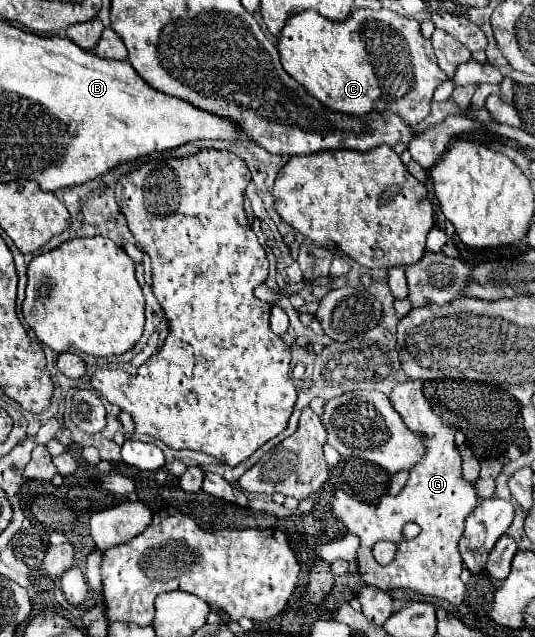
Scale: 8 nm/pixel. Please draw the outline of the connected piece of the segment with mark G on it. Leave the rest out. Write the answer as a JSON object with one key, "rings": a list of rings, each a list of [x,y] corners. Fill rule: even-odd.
{"rings":[[[408,379],[396,385],[390,393],[390,401],[410,429],[426,435],[424,459],[410,469],[408,485],[400,491],[400,495],[382,495],[378,503],[366,503],[360,501],[354,491],[332,493],[332,515],[340,519],[350,533],[360,537],[358,569],[366,585],[382,591],[392,591],[400,587],[412,589],[414,593],[440,597],[454,605],[460,605],[464,601],[466,585],[460,581],[464,565],[458,553],[458,541],[464,533],[464,519],[478,503],[474,483],[462,481],[462,457],[454,443],[456,431],[432,413],[430,403],[422,393],[420,379]],[[408,521],[416,521],[420,525],[420,535],[416,535],[414,539],[402,537],[402,527]],[[382,539],[394,541],[398,545],[396,559],[390,565],[380,565],[372,557],[372,545]]]}

